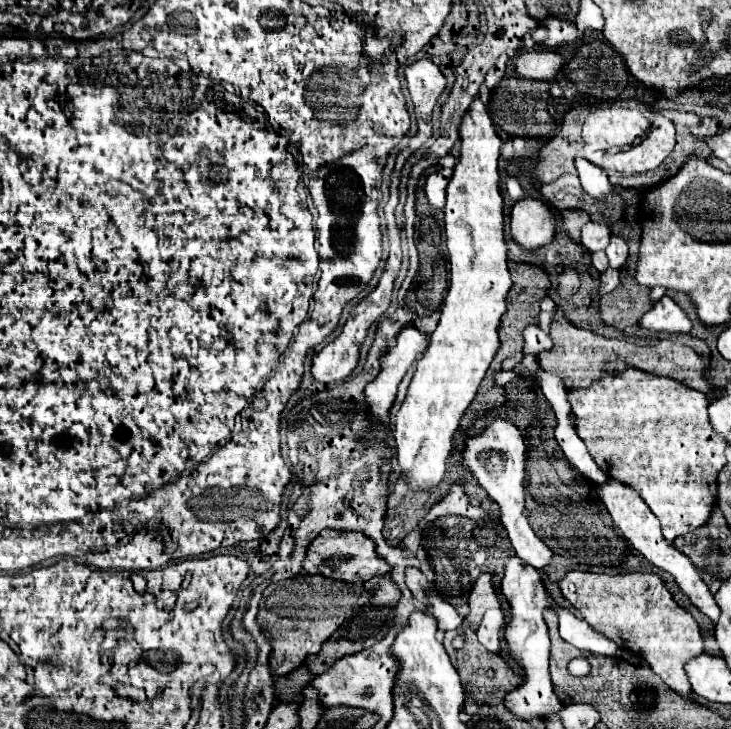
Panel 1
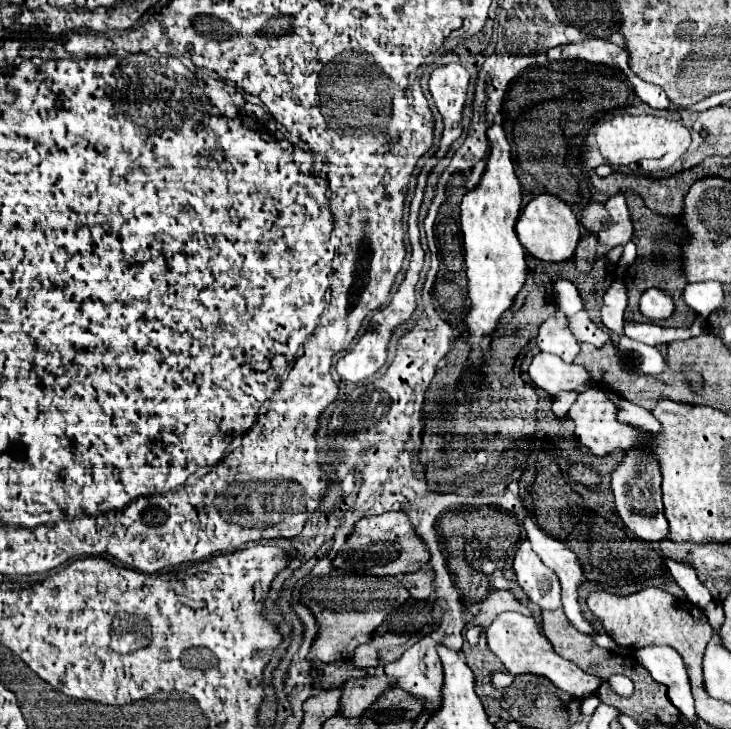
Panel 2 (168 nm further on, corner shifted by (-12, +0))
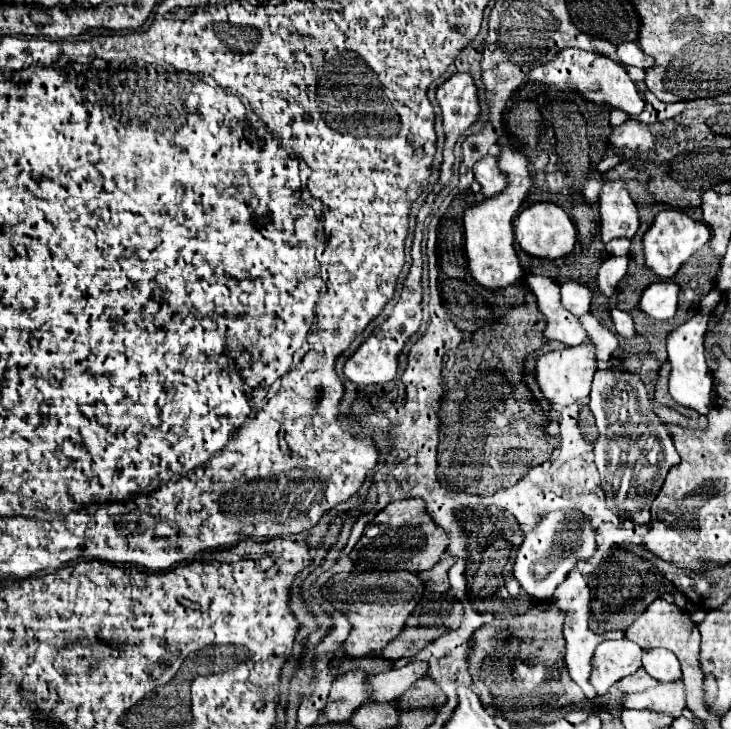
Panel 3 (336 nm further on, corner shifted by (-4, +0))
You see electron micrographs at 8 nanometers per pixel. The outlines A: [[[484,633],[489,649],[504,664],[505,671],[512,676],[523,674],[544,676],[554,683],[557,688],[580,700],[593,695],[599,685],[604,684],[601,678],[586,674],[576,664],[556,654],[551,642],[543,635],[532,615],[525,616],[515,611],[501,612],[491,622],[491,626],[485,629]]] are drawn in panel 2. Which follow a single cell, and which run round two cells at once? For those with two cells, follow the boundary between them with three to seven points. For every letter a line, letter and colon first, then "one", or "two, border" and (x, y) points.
A: one

